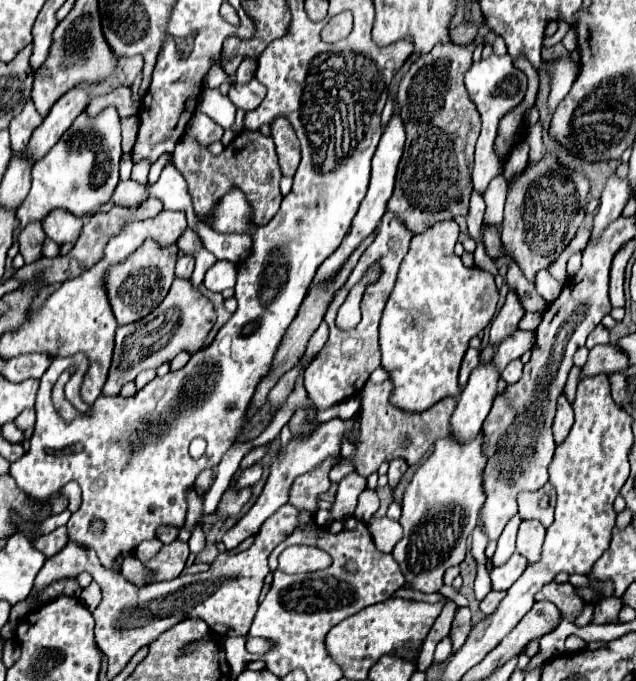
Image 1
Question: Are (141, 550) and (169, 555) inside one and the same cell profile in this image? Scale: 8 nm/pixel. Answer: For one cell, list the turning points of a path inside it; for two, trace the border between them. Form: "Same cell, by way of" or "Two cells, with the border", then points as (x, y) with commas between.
Two cells, with the border (145, 565), (146, 562), (149, 562), (158, 554), (160, 548), (164, 545)

